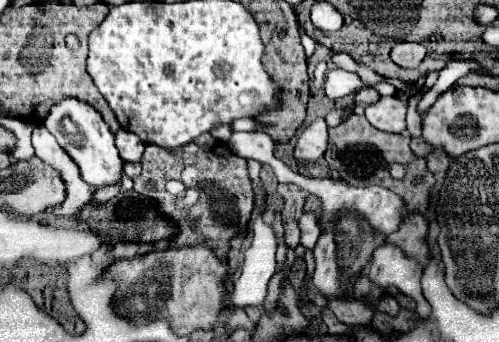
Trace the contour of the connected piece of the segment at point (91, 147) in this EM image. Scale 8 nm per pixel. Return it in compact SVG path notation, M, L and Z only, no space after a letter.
M63 99L61 103L53 105L43 125L51 131L51 135L59 141L59 145L67 151L69 157L77 163L81 177L85 183L91 185L91 189L103 189L121 183L123 175L123 161L119 157L119 151L113 141L113 133L101 119L101 115L87 103L79 99Z

